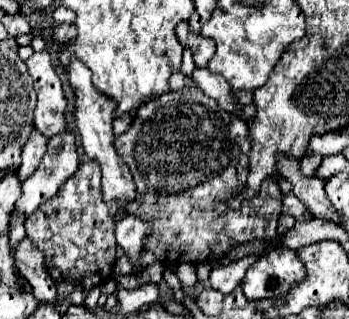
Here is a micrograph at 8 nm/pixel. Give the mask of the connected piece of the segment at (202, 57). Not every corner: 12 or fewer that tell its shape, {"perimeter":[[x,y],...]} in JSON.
{"perimeter":[[188,21],[176,25],[176,37],[194,53],[194,63],[206,67],[214,55],[210,37],[190,33]]}

